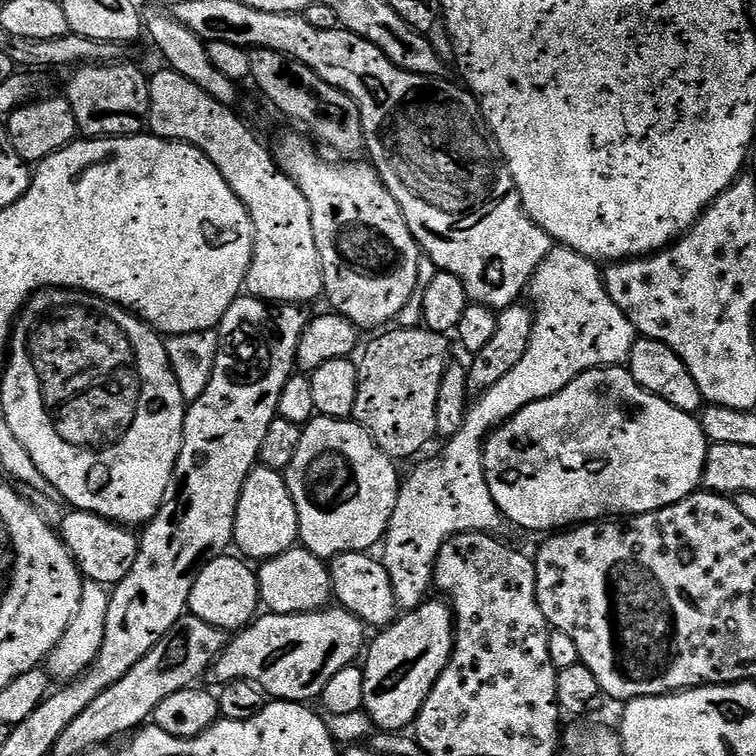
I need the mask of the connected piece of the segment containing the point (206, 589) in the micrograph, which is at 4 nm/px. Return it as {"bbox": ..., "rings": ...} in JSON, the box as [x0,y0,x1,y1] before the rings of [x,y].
{"bbox":[187,555,262,634],"rings":[[[232,555],[215,556],[196,573],[187,607],[191,615],[202,618],[202,622],[210,622],[210,626],[219,628],[225,634],[235,634],[247,628],[257,619],[262,608],[257,569],[247,559]]]}

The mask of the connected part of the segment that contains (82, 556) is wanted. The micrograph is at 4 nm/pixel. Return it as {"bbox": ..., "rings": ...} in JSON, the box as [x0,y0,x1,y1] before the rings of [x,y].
{"bbox":[58,510,140,586],"rings":[[[68,510],[64,521],[58,524],[58,535],[63,540],[72,560],[80,568],[85,581],[105,586],[115,586],[130,574],[134,562],[140,553],[140,541],[137,533],[123,524],[114,524],[93,512]]]}

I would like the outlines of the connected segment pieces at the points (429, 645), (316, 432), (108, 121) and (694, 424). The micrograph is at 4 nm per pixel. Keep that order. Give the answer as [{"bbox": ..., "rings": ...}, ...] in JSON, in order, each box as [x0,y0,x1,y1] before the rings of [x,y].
[{"bbox":[362,598,454,733],"rings":[[[432,598],[417,608],[405,611],[387,628],[377,631],[373,635],[376,637],[373,640],[371,637],[370,643],[367,645],[366,655],[362,660],[364,669],[363,711],[381,732],[403,733],[407,729],[407,724],[408,727],[415,725],[416,716],[422,710],[430,690],[434,690],[442,670],[446,670],[448,659],[452,656],[454,617],[451,607],[443,599],[440,600]]]},{"bbox":[286,416,402,558],"rings":[[[333,416],[312,417],[303,425],[302,443],[294,462],[286,473],[288,489],[294,498],[300,523],[299,543],[321,558],[335,558],[347,552],[368,552],[379,545],[388,531],[388,523],[394,514],[396,499],[400,493],[402,476],[396,473],[393,457],[376,445],[374,438],[355,419],[336,420]]]},{"bbox":[66,62,150,138],"rings":[[[100,62],[75,69],[66,99],[74,110],[79,135],[84,138],[139,136],[145,131],[150,103],[150,80],[132,64]]]},{"bbox":[484,367,710,534],"rings":[[[627,367],[595,368],[589,372],[583,372],[581,376],[571,380],[558,394],[526,406],[521,412],[511,416],[505,424],[500,425],[488,437],[484,445],[484,469],[486,470],[486,482],[490,486],[490,494],[499,506],[500,515],[504,517],[505,521],[512,523],[513,520],[518,527],[525,528],[528,532],[548,534],[553,530],[567,530],[589,522],[600,522],[605,518],[641,516],[684,500],[701,487],[709,443],[710,441],[704,436],[699,419],[693,413],[678,410],[674,406],[670,406],[670,402],[666,402],[662,398],[650,394],[642,386],[638,386],[638,382],[634,382],[632,373],[628,371]]]}]

